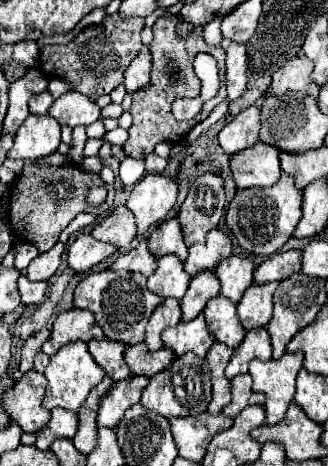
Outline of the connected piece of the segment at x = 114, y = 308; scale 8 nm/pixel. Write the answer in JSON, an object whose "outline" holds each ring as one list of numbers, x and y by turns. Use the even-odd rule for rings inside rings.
{"outline":[[100,271,100,273,90,273,84,281,78,283,74,291,74,305,78,309,88,309,96,315,98,325,106,333,108,339,122,341,126,345,136,345,144,341,144,331,148,325,150,315,154,309,164,301,164,297,152,293,146,287,146,277,140,273,130,273,130,271]]}

